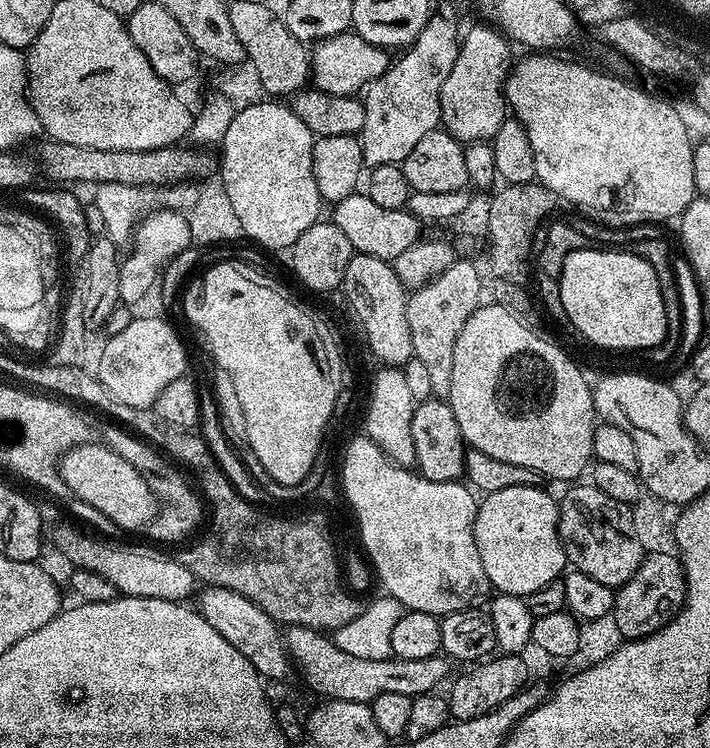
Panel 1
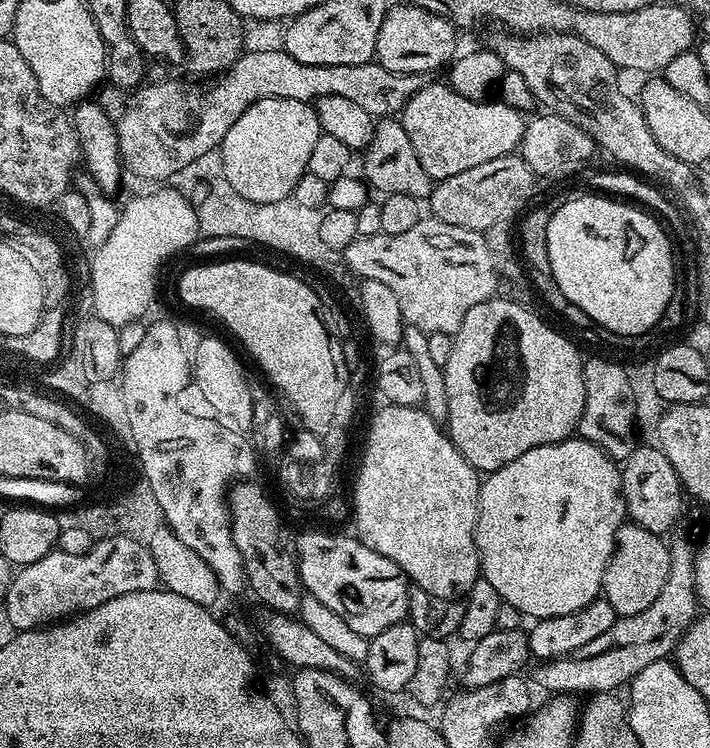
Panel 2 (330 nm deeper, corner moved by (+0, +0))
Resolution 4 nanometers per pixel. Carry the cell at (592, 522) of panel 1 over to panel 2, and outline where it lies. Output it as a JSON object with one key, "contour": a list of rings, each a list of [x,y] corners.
{"contour":[[[625,523],[618,530],[616,548],[606,566],[603,599],[614,606],[617,617],[642,614],[642,610],[646,610],[646,606],[658,598],[658,593],[666,583],[666,574],[670,574],[670,554],[665,537],[637,524]]]}

